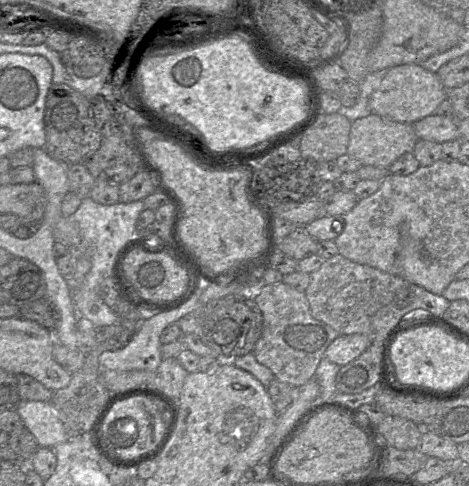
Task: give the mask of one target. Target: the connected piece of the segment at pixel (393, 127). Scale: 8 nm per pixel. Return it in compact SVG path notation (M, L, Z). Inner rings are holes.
M376 114L352 121L347 154L363 166L388 169L398 158L412 153L418 137L413 124L399 123Z

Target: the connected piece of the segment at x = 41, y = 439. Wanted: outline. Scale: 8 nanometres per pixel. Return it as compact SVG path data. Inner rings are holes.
M21 400L16 411L40 447L54 448L69 439L69 434L51 402Z

